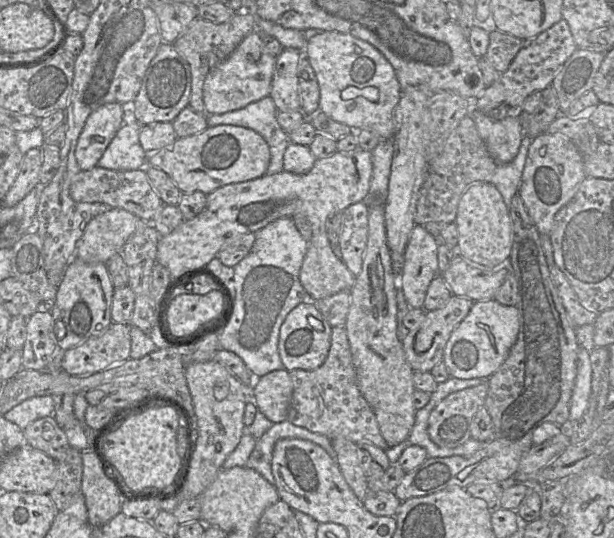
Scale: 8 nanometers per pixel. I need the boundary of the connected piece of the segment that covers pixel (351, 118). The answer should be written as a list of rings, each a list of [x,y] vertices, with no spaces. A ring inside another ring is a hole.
[[[321,31],[319,34],[315,35],[309,41],[307,41],[305,46],[305,56],[307,57],[317,78],[319,86],[319,110],[321,112],[323,112],[326,116],[333,119],[334,121],[349,126],[352,130],[370,130],[372,132],[375,132],[380,141],[384,139],[392,139],[395,131],[393,112],[399,102],[401,96],[401,88],[399,82],[397,81],[397,77],[393,67],[379,50],[377,50],[370,43],[356,38],[350,34],[339,33],[338,31]]]

